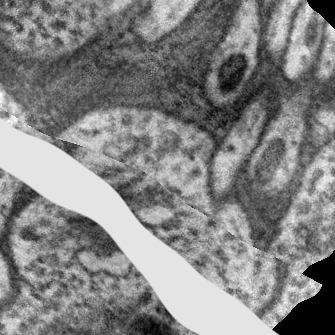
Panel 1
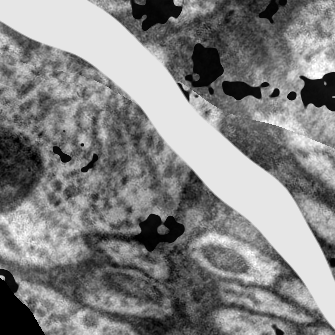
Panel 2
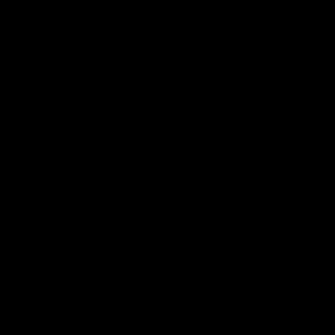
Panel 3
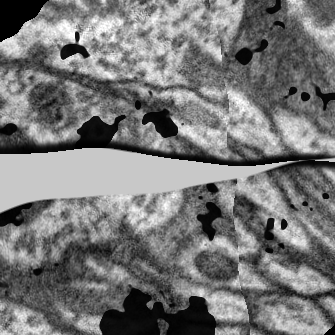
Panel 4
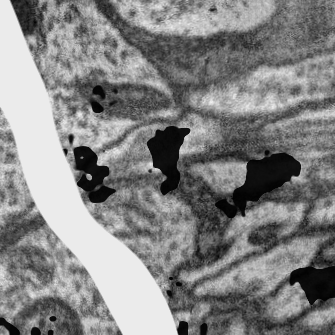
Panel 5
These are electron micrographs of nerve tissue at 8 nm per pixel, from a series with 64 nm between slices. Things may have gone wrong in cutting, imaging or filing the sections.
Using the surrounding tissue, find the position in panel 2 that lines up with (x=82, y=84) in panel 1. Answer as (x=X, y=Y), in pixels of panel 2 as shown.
(x=230, y=60)

